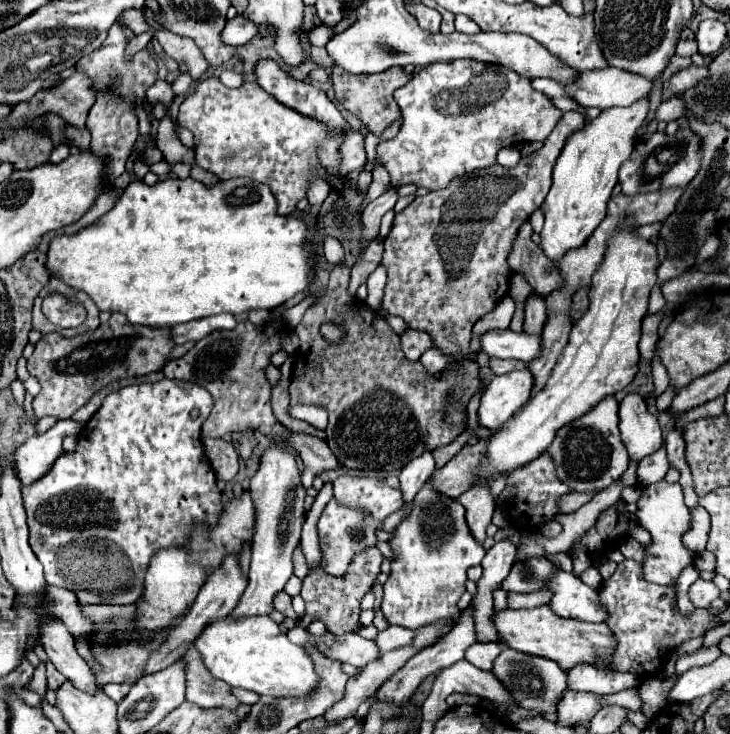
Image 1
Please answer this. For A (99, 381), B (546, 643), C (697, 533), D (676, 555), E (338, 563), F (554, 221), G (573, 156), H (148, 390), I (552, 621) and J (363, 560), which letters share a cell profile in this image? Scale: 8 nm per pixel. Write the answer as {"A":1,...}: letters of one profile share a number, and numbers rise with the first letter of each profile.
{"A":1,"B":2,"C":3,"D":4,"E":5,"F":6,"G":6,"H":7,"I":2,"J":8}

